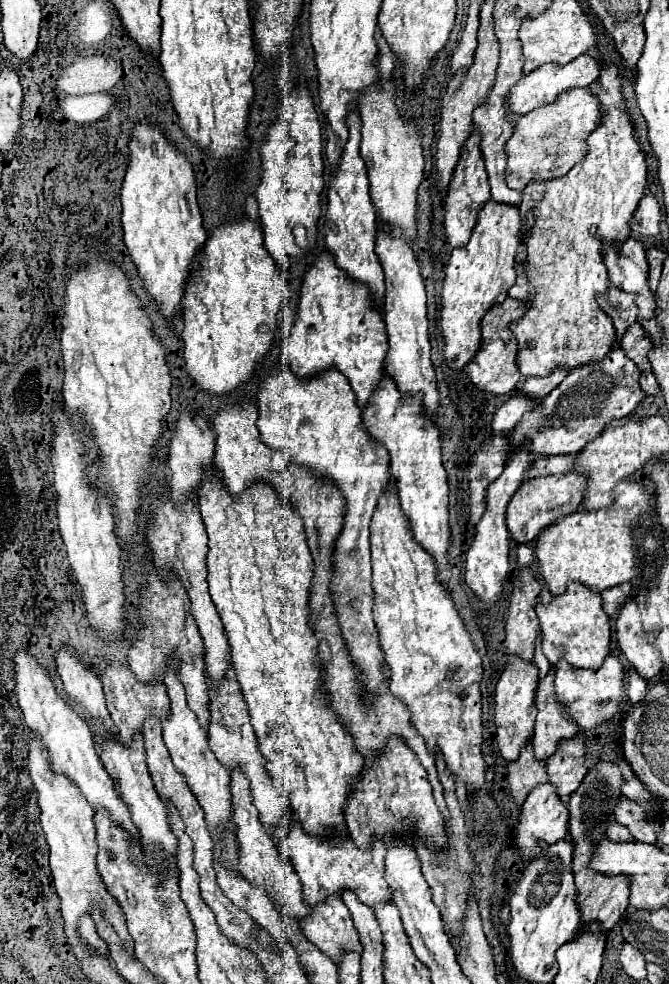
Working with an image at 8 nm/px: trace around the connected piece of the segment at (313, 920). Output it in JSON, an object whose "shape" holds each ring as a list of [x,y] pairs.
{"shape":[[[330,899],[330,903],[312,907],[310,919],[306,919],[306,923],[300,923],[300,927],[306,939],[336,965],[348,953],[362,955],[358,931],[354,929],[350,911],[344,907],[342,899]]]}

